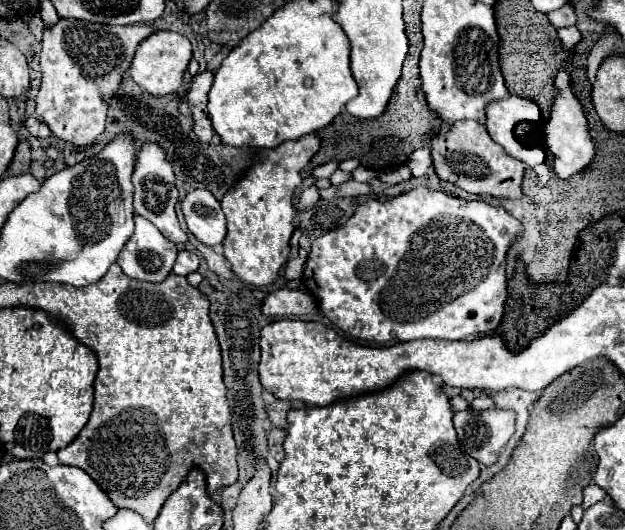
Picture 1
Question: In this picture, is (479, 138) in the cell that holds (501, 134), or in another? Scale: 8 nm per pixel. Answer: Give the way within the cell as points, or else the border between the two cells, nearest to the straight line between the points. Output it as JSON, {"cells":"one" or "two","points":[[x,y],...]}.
{"cells":"two","points":[[485,124],[490,133],[490,138],[504,148],[506,154],[523,162],[526,168]]}

